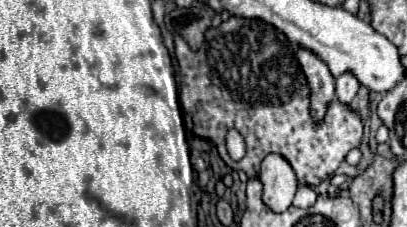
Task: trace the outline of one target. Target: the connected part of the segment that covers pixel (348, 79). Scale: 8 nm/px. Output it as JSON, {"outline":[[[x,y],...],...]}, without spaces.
{"outline":[[[343,72],[337,78],[335,94],[343,104],[351,104],[351,100],[357,96],[357,90],[359,90],[359,80],[355,80],[355,76],[351,76],[351,72]]]}

